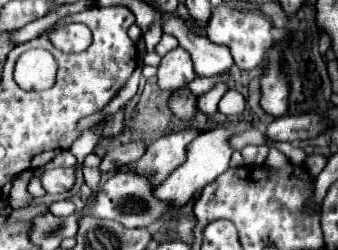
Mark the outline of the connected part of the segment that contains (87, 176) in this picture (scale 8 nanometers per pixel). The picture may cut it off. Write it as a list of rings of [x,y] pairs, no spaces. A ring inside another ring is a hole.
[[[84,167],[83,169],[85,182],[92,188],[92,195],[88,197],[88,203],[92,203],[96,191],[98,191],[98,185],[101,179],[99,168]]]

